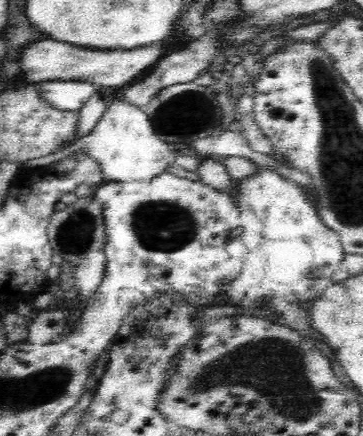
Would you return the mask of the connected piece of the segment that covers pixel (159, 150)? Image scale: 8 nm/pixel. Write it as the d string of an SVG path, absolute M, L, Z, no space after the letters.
M119 95L105 97L109 101L107 113L101 117L101 121L93 127L93 131L79 141L73 141L69 147L59 149L53 155L39 157L35 159L33 165L37 167L49 167L55 161L61 161L65 157L75 157L75 155L87 155L97 161L101 167L101 173L109 181L151 181L153 177L165 173L165 169L175 163L175 149L173 145L165 143L153 129L151 117L147 117L143 107L135 107L119 99Z

